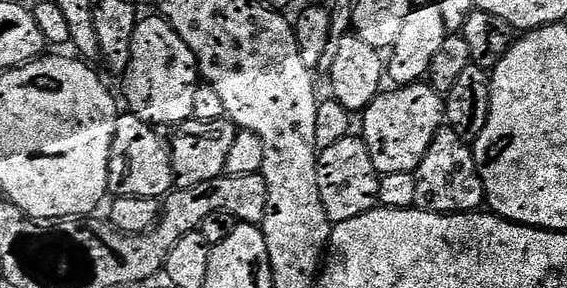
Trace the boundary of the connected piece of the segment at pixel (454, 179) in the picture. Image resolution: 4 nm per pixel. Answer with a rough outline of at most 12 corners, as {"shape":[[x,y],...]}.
{"shape":[[437,132],[414,173],[415,209],[470,214],[485,205],[473,147]]}

